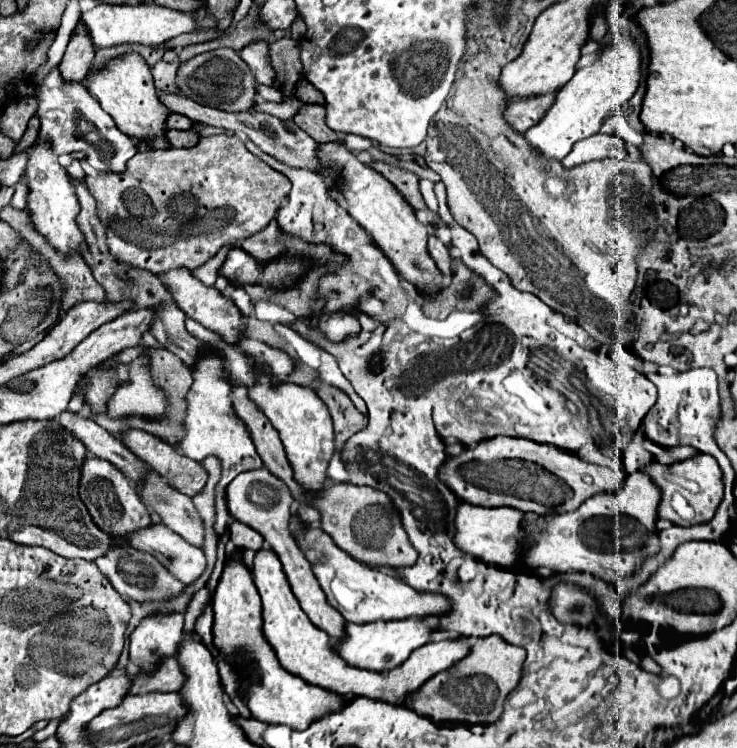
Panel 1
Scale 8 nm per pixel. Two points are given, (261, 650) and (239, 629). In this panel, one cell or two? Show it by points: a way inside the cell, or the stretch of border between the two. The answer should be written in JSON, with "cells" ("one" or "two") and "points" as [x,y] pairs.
{"cells":"one","points":[[250,641]]}

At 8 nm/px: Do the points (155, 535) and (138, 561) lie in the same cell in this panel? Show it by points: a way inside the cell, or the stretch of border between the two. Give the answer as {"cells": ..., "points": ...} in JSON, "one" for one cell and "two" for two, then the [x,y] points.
{"cells":"two","points":[[128,542],[139,551],[154,555],[154,558],[158,559],[170,571],[171,575],[174,575],[180,582],[187,585]]}

